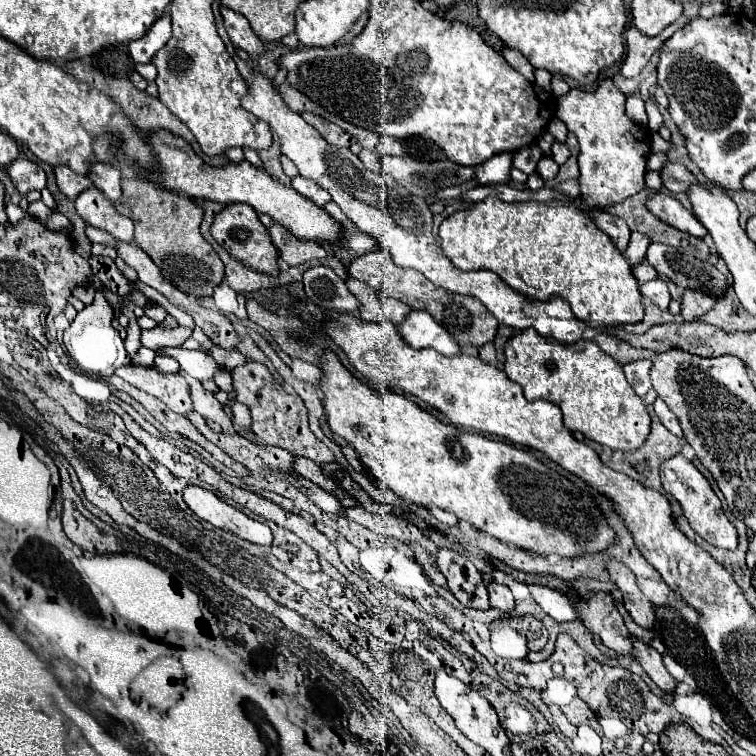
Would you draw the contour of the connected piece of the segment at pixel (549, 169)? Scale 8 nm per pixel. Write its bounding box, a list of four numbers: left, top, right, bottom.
[538,156,558,180]

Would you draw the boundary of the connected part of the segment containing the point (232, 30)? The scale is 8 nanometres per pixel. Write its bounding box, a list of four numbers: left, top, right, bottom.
[220,6,264,54]

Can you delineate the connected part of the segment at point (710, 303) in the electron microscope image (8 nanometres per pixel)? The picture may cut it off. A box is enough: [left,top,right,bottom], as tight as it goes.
[680,290,718,322]

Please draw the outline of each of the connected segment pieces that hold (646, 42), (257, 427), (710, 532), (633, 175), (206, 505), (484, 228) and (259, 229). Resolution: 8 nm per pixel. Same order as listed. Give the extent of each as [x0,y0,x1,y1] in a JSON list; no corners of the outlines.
[[620,16,690,78],[230,360,334,464],[660,454,738,550],[556,78,650,206],[184,486,272,546],[438,196,644,328],[210,204,278,276]]

